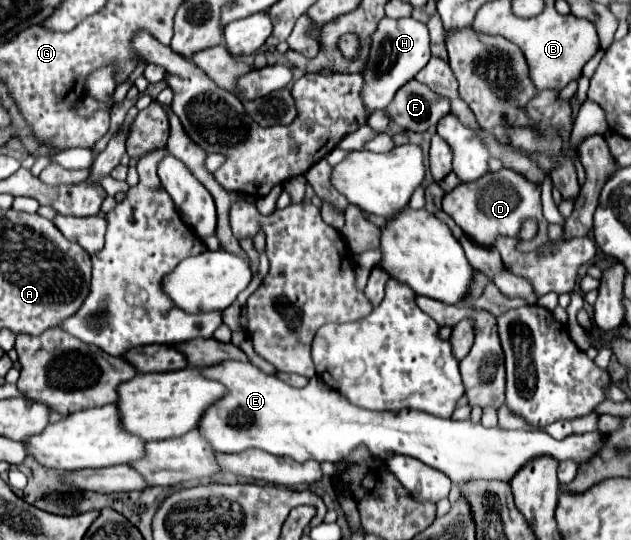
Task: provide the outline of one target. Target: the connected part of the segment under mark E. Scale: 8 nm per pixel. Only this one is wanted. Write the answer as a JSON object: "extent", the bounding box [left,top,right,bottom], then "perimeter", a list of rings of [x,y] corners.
{"extent":[198,362,606,484],"perimeter":[[[220,362],[202,368],[200,374],[222,382],[228,390],[204,410],[198,424],[198,432],[216,452],[230,454],[260,448],[296,462],[338,462],[356,446],[364,444],[376,458],[384,460],[388,452],[406,454],[444,472],[452,482],[464,484],[470,480],[510,482],[520,468],[540,456],[552,456],[558,462],[574,460],[576,464],[584,464],[598,454],[606,442],[606,436],[600,432],[570,434],[556,440],[544,430],[484,428],[470,420],[456,422],[418,410],[400,410],[398,414],[374,412],[350,404],[344,396],[336,394],[336,390],[324,386],[320,378],[312,378],[304,388],[292,388],[278,376],[264,374],[252,362]]]}

